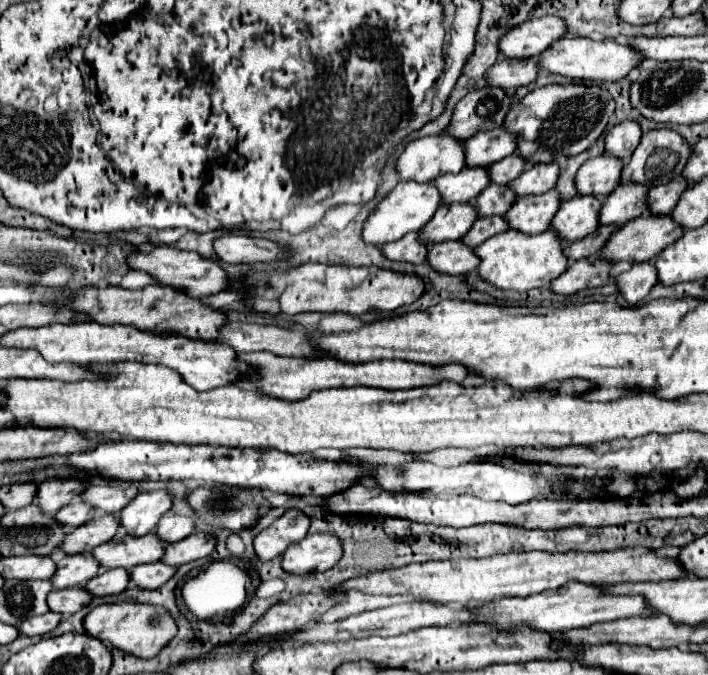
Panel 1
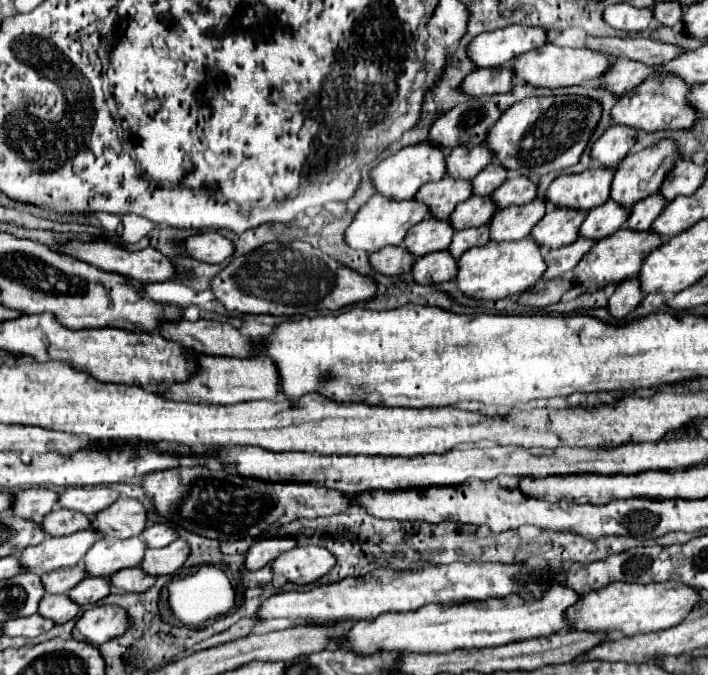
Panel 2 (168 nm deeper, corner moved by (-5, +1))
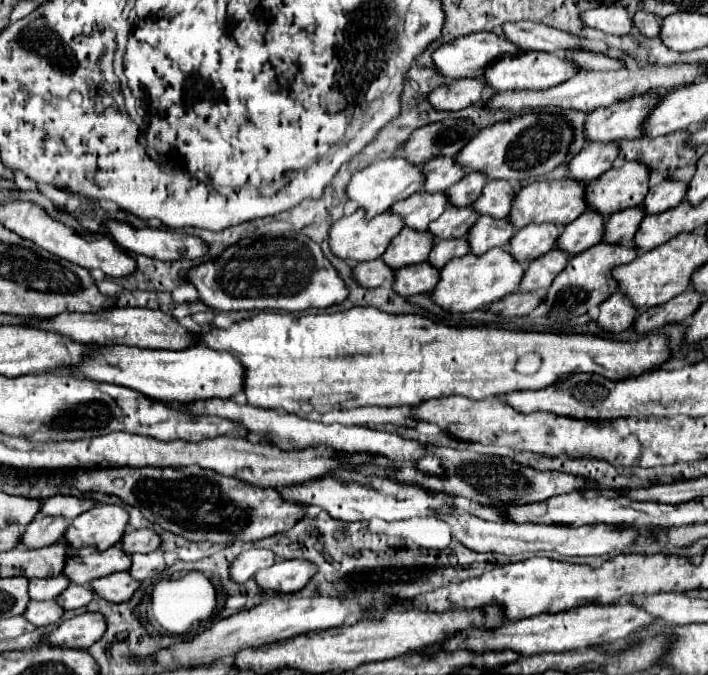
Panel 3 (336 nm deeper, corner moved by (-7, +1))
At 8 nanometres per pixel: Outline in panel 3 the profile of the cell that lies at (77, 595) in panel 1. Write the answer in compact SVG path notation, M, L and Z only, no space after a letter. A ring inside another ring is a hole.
M30 601L28 611L24 615L36 627L54 625L54 623L58 623L62 619L64 607L60 607L56 601Z

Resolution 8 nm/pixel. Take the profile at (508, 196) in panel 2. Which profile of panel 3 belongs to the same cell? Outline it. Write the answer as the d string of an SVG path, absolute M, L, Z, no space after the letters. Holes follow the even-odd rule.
M490 181L490 183L486 183L480 199L472 207L480 215L490 215L494 219L502 219L502 217L508 217L514 197L516 197L516 191L508 183Z

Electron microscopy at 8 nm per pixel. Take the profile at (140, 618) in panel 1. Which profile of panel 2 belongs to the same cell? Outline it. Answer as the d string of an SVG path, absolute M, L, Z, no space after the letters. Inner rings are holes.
M96 605L82 613L82 617L76 621L72 637L100 647L112 637L122 635L122 631L126 631L128 627L130 621L124 609L116 605Z

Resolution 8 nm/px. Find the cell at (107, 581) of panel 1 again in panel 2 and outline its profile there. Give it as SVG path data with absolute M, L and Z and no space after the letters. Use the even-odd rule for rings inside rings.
M86 577L68 593L68 597L78 605L88 605L104 599L108 593L110 593L110 583L106 579Z

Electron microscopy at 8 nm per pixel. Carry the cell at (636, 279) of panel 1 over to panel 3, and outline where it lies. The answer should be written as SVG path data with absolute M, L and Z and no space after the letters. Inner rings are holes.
M616 291L600 305L600 315L596 323L608 333L620 333L628 329L634 323L634 319L636 307L632 307L632 303L628 303L628 299L624 299L624 295Z

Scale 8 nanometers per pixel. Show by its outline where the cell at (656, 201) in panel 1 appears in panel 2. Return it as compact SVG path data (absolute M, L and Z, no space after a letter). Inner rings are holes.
M660 193L656 195L650 195L646 199L642 199L642 203L636 203L632 209L630 209L630 217L628 217L628 227L632 231L648 231L652 221L662 213L664 209L664 197Z

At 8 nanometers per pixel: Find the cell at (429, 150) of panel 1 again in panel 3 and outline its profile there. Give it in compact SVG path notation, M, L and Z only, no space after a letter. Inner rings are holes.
M390 157L390 159L384 159L384 161L376 161L372 163L370 167L358 171L350 185L348 185L348 197L352 201L358 203L358 207L366 209L368 215L378 215L378 213L384 213L384 211L390 211L390 207L400 201L400 199L406 199L408 195L424 189L424 173L420 171L420 167L408 163L406 159L400 159L400 157Z

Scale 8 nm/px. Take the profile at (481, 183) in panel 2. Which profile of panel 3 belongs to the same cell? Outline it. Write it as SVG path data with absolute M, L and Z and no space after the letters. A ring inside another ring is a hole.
M468 171L460 183L448 189L448 193L452 193L452 205L470 207L480 197L480 191L486 183L488 175L484 175L482 171Z

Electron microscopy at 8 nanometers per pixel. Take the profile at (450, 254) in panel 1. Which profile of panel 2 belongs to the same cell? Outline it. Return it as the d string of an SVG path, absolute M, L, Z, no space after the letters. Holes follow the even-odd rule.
M436 251L424 255L422 259L414 259L412 279L418 285L438 285L454 279L458 273L456 259L450 257L448 251Z

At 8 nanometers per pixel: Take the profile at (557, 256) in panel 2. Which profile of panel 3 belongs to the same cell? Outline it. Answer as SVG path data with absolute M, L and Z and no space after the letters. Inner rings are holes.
M552 249L546 255L542 255L540 259L534 259L528 267L528 271L524 273L524 279L520 283L520 291L528 291L528 293L544 293L548 291L548 287L552 285L554 277L564 271L564 267L568 265L568 253L560 251L560 249Z

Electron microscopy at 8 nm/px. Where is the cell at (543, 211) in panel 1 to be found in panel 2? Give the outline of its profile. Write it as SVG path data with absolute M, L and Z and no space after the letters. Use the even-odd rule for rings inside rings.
M534 199L522 207L500 209L490 219L490 241L520 241L528 237L532 227L544 217L546 205L542 199Z

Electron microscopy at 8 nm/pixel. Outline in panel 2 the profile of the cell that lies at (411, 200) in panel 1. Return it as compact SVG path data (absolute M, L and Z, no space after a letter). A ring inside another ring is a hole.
M374 195L370 197L356 213L354 221L350 223L350 227L344 231L344 241L346 245L350 245L352 249L360 249L360 251L366 251L366 253L374 253L374 251L380 251L382 247L386 245L400 245L406 231L420 223L422 219L428 217L428 207L424 203L418 203L414 199L408 199L408 201L392 201L392 199L386 199L382 195Z

